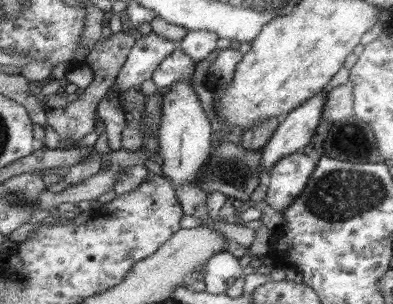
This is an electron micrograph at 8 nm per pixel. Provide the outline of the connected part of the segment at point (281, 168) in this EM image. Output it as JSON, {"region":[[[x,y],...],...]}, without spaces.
{"region":[[[302,151],[286,155],[272,165],[266,176],[268,193],[264,199],[274,210],[282,213],[306,189],[318,161]]]}

